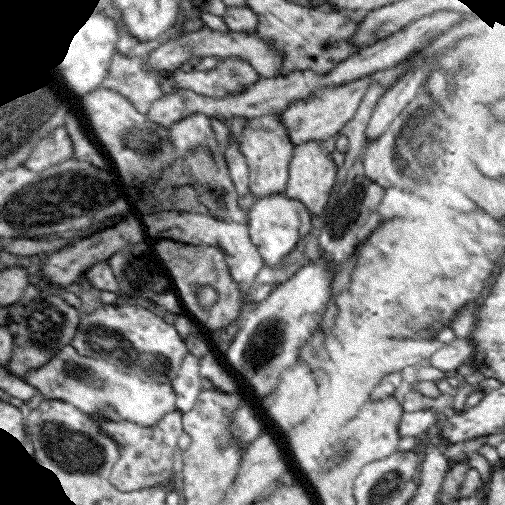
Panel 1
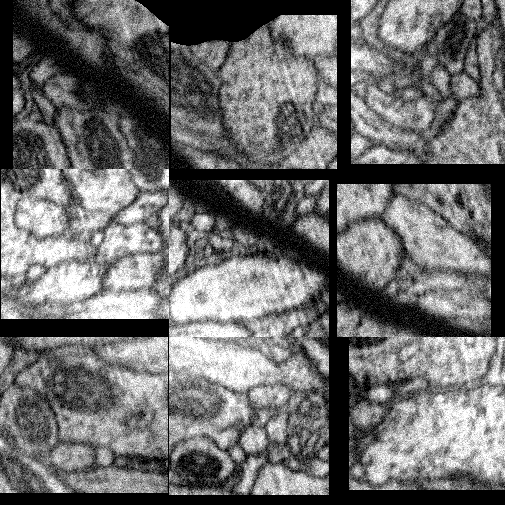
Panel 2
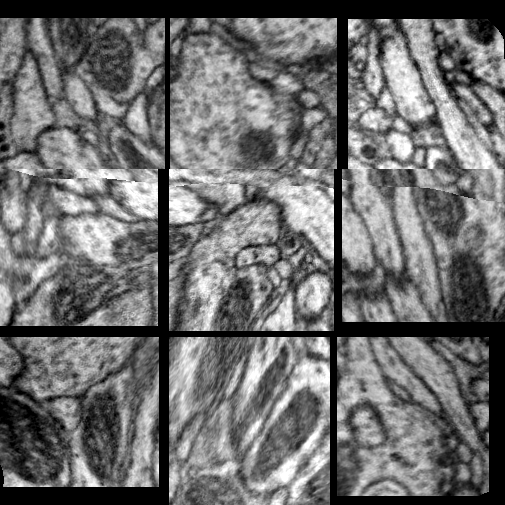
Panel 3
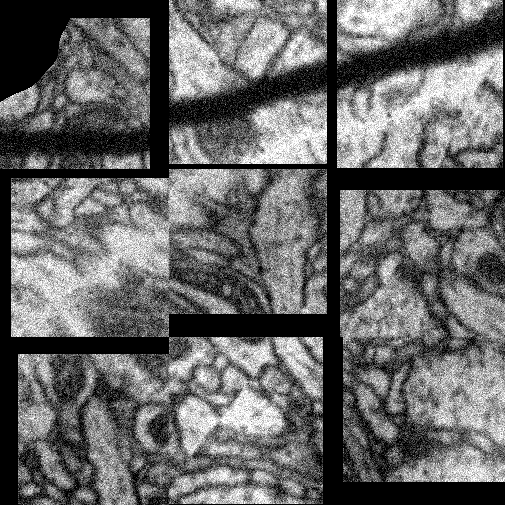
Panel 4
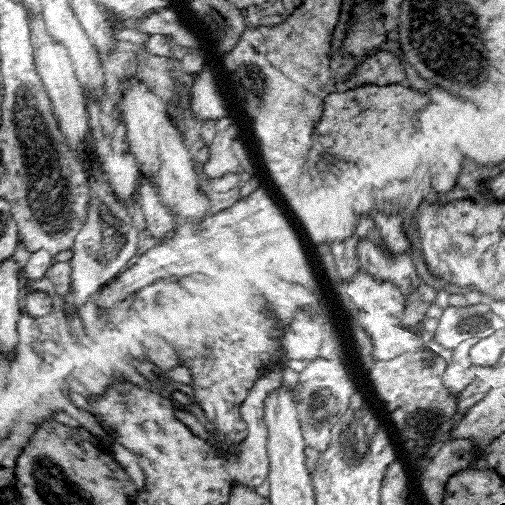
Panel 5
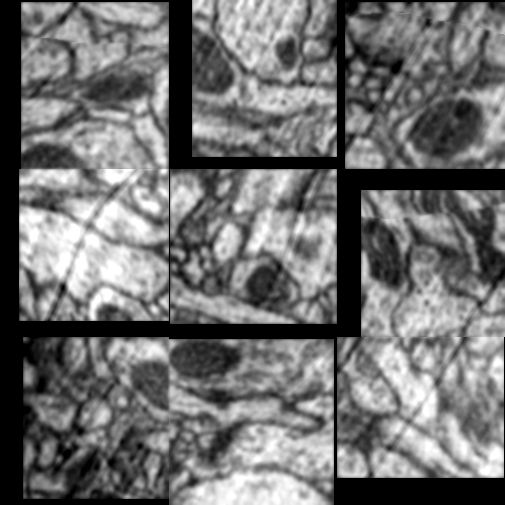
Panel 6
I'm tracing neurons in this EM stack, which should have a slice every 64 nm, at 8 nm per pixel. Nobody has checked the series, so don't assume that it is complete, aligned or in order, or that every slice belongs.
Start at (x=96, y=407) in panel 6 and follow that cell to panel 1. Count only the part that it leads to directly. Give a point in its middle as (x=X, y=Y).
(x=7, y=287)

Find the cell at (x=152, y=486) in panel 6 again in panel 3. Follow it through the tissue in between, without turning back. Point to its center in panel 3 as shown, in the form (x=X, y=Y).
(x=183, y=444)

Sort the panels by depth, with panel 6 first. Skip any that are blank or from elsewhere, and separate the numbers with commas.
6, 1, 2, 3, 5, 4

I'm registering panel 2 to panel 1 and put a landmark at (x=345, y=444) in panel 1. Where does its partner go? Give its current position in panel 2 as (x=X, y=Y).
(x=211, y=401)

